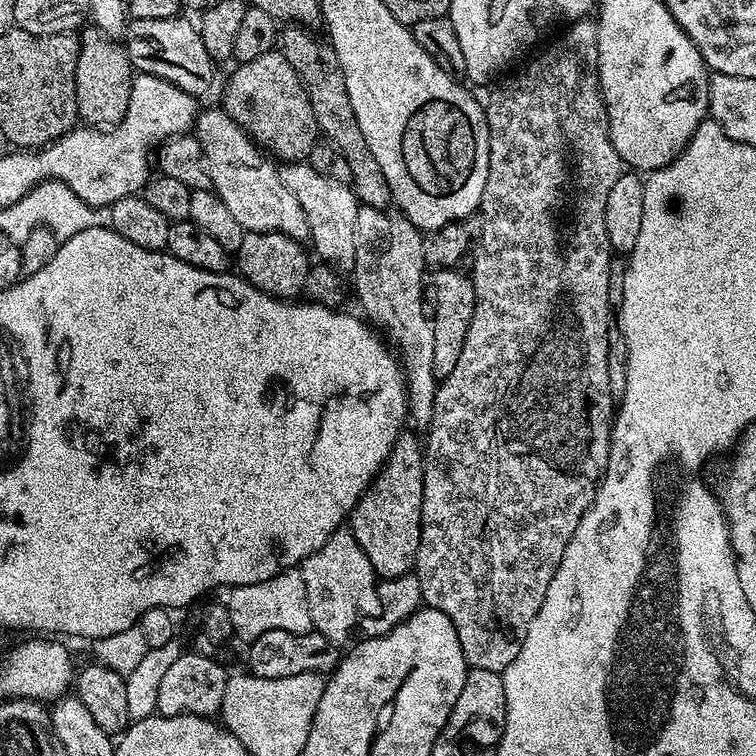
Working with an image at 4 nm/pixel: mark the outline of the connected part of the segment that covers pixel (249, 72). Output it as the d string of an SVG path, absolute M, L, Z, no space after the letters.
M273 50L262 54L262 58L254 58L254 62L237 63L235 67L224 92L224 111L237 122L248 120L246 128L251 139L261 149L269 148L277 161L307 161L318 141L318 129L314 110L310 110L310 98L294 66L282 53Z

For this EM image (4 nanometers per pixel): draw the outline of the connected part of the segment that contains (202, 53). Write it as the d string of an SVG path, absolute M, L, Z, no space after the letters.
M177 14L170 18L132 20L126 29L126 51L128 60L137 73L156 75L173 83L186 94L200 98L212 84L214 62L206 46L202 46L199 27L182 17L183 15Z

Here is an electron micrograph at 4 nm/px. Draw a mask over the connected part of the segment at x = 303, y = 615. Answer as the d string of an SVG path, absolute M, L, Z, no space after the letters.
M299 571L280 572L266 582L254 582L246 586L234 586L226 597L233 635L244 644L258 639L266 630L313 631L310 618L310 602L306 602L306 586Z

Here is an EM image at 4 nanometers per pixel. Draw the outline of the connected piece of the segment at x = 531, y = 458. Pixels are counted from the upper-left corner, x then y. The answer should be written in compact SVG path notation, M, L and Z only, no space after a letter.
M585 18L569 23L561 40L556 40L525 72L520 72L517 76L509 78L505 84L497 83L492 93L486 99L486 122L488 123L488 137L490 138L490 166L488 167L488 177L486 178L486 190L482 190L482 202L480 203L478 214L482 218L482 230L480 238L474 248L474 259L471 261L472 285L476 295L476 305L474 306L474 318L470 322L470 330L466 330L466 342L462 342L462 354L458 354L458 362L454 365L454 370L445 380L439 381L436 397L434 398L434 414L430 418L426 435L422 440L424 450L424 497L422 498L422 522L420 523L420 545L416 555L416 567L414 574L420 583L422 590L422 601L427 607L442 610L450 622L454 622L454 630L458 634L458 642L462 646L464 660L468 663L469 669L494 670L503 673L514 658L518 658L518 650L522 650L522 642L526 638L528 624L534 622L538 610L542 606L542 598L546 598L546 586L550 586L550 578L554 578L554 570L562 562L562 554L566 554L566 546L570 538L574 538L574 530L578 530L578 522L586 514L592 501L596 499L596 490L600 486L600 479L604 477L604 471L608 465L608 455L612 445L612 421L614 419L614 401L610 392L609 371L607 370L607 326L610 323L610 309L607 304L607 294L609 293L610 262L614 257L610 238L606 234L606 198L610 198L610 190L614 182L622 174L622 161L618 150L614 150L614 142L610 142L610 130L608 129L608 107L604 104L604 95L600 92L600 75L598 74L598 30L599 23L595 19Z

